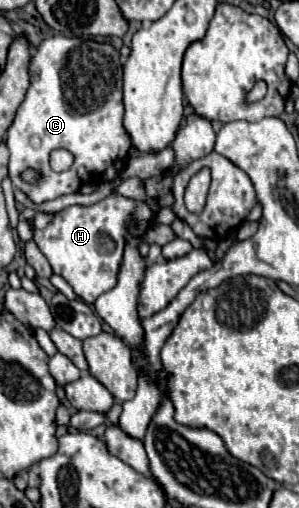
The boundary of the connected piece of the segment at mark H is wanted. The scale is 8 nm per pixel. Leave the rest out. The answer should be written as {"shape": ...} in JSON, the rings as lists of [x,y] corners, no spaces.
{"shape":[[[114,192],[96,204],[76,204],[56,212],[46,228],[34,230],[34,242],[48,258],[52,272],[60,274],[74,288],[80,300],[92,306],[100,294],[112,290],[118,282],[128,238],[144,236],[150,224],[154,224],[154,212],[148,202],[132,200]]]}

